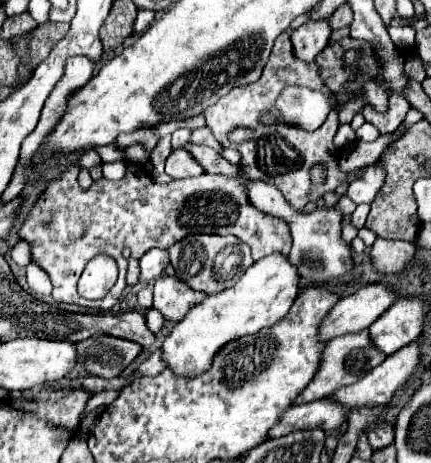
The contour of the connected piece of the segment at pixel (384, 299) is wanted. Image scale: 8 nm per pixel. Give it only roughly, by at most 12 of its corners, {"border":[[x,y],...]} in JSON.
{"border":[[362,286],[320,322],[318,338],[366,330],[396,300]]}

